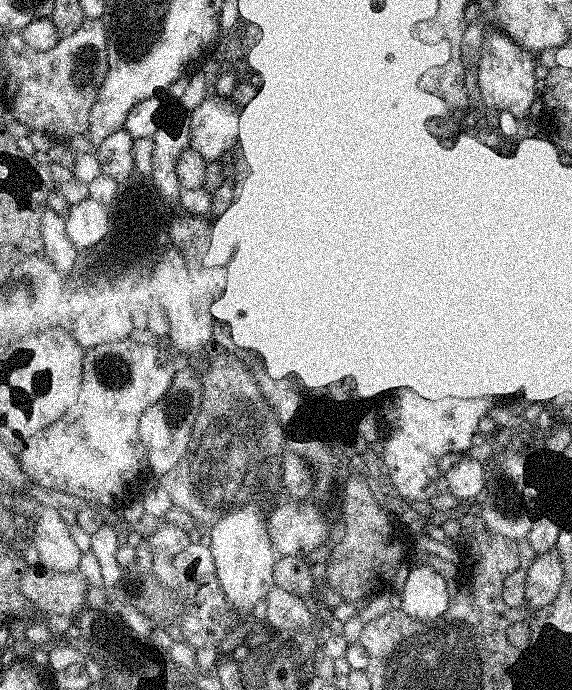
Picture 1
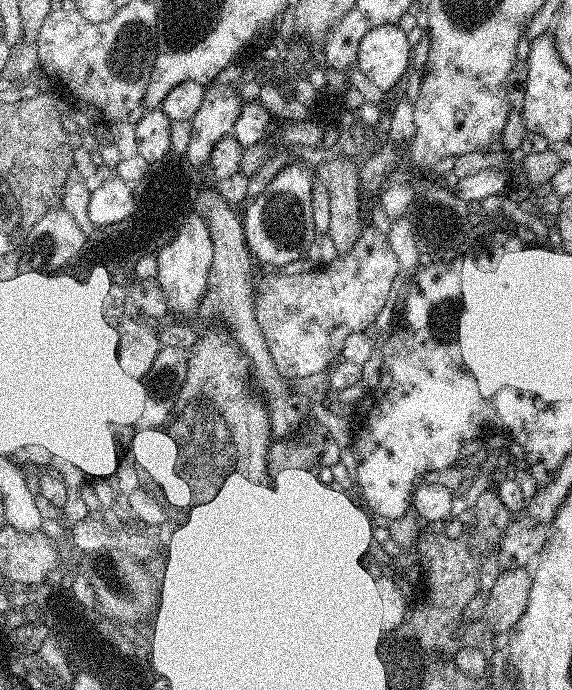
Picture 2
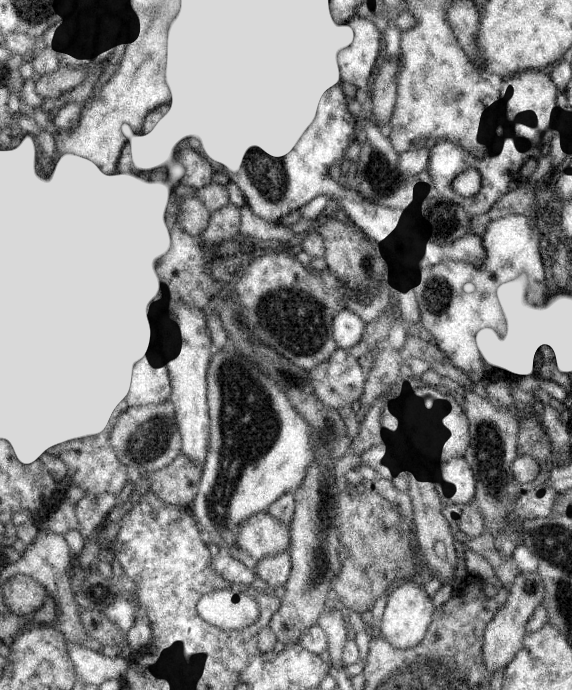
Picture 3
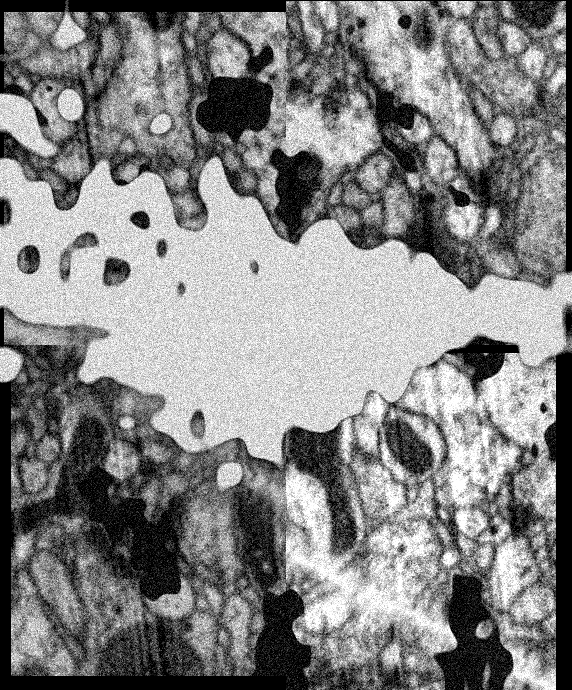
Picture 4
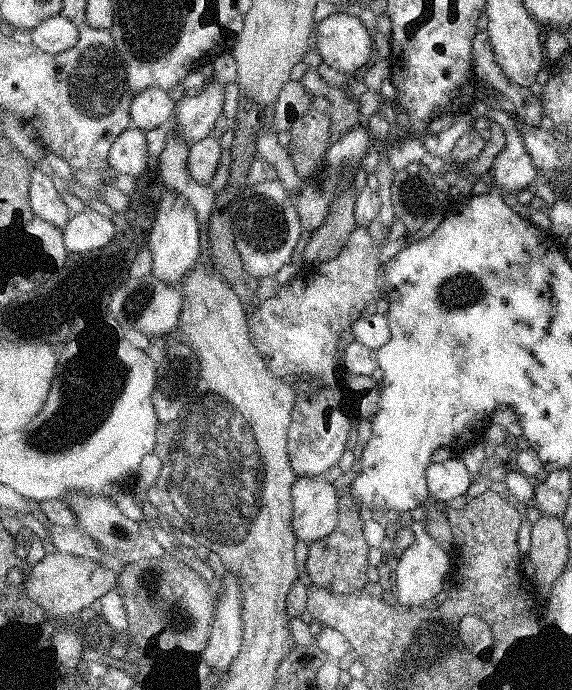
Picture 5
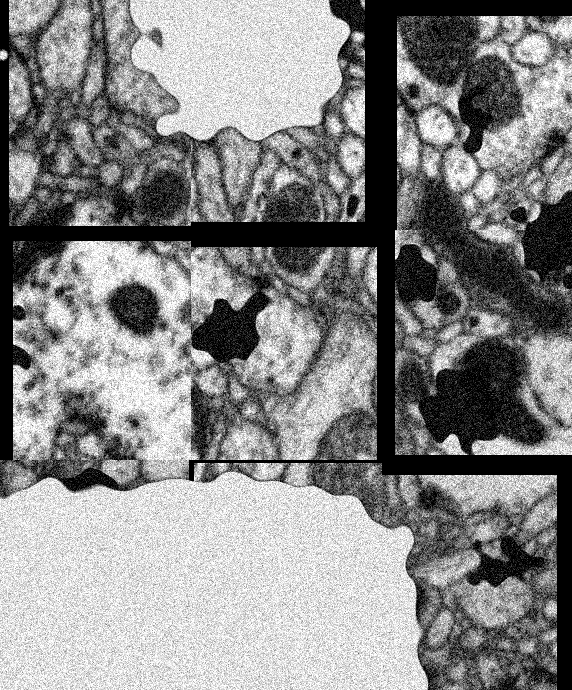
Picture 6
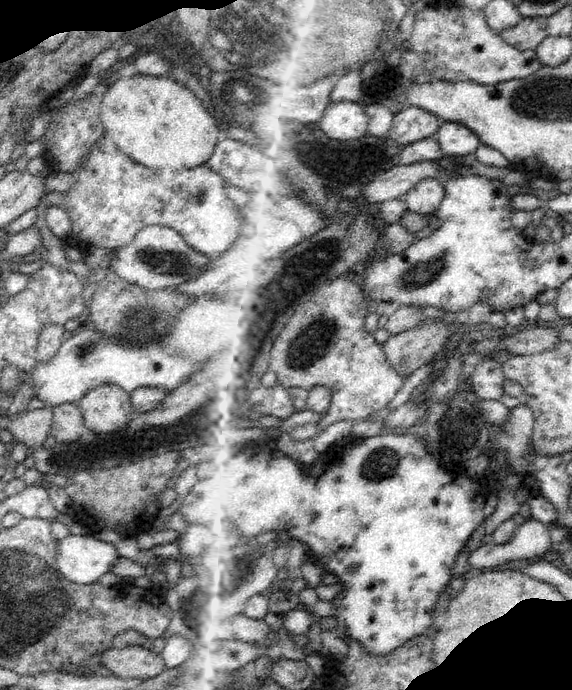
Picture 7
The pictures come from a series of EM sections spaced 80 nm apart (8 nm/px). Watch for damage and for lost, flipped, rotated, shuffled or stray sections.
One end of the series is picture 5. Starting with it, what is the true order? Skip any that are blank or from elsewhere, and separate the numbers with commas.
5, 6, 2, 1, 7, 4, 3

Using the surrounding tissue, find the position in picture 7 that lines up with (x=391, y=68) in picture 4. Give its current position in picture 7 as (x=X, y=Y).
(x=516, y=142)

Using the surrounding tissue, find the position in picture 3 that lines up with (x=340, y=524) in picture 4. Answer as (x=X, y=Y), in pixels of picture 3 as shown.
(x=220, y=513)

